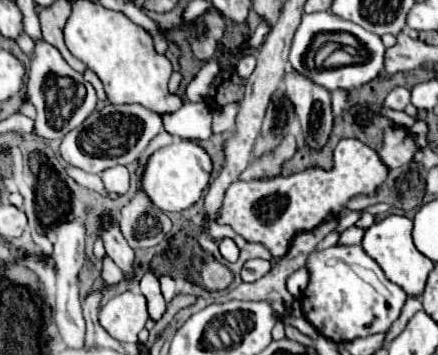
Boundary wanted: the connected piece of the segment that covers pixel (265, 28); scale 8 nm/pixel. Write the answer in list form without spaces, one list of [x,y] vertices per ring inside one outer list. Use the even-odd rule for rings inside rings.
[[[263,21],[263,23],[251,33],[251,37],[249,37],[247,43],[249,43],[249,45],[255,45],[255,47],[261,45],[261,43],[265,43],[265,37],[269,35],[269,31],[271,31],[271,25],[269,25],[267,21]]]

